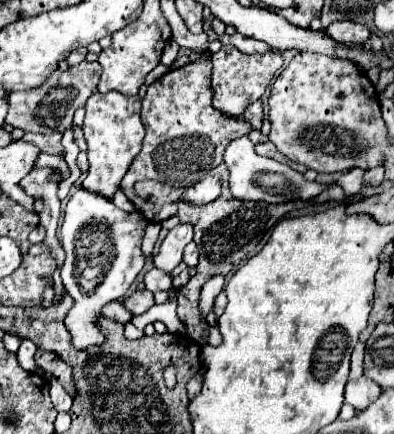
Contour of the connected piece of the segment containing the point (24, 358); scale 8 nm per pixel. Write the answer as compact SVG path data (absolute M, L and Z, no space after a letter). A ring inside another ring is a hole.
M22 339L22 345L20 345L20 349L18 349L18 353L16 353L16 357L18 357L18 363L26 369L26 371L30 371L30 373L38 373L38 375L44 375L44 371L42 369L38 369L36 367L36 363L34 363L34 353L36 353L36 345L34 345L34 341L30 341L30 339Z

